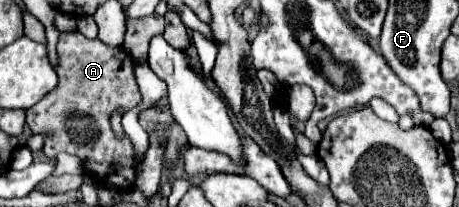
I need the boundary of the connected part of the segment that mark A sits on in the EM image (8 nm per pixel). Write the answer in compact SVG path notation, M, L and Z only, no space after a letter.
M70 31L60 33L58 41L58 77L60 83L46 99L26 109L26 125L32 133L44 135L44 155L56 159L58 153L70 153L92 163L104 163L112 171L120 173L128 181L128 189L136 183L136 167L140 159L136 157L128 137L118 139L116 155L116 135L110 127L110 117L114 111L134 109L142 97L134 79L134 63L130 55L120 47L106 47L98 39L82 39L82 33Z

